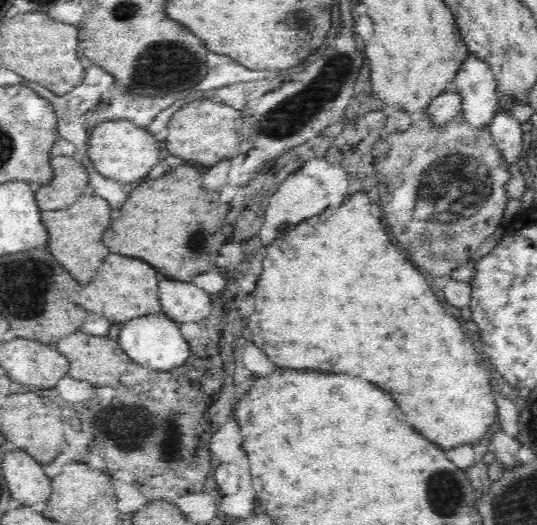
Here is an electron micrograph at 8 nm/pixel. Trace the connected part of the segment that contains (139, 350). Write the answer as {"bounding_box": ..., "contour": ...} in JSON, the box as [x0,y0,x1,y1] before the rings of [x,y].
{"bounding_box":[108,311,190,371],"contour":[[[163,311],[123,323],[113,323],[108,336],[117,341],[132,361],[145,370],[169,371],[181,367],[189,357],[190,343],[183,337],[180,324],[167,317]]]}

